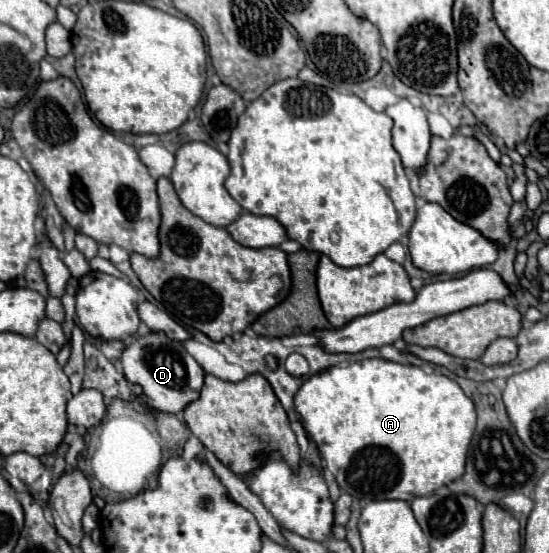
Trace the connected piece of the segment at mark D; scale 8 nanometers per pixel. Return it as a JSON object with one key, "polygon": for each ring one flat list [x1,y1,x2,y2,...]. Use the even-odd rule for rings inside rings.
{"polygon":[[155,332,131,340,121,356,121,366,125,378,131,384,139,384,143,388,143,402,159,412,183,412,189,402,195,402,199,398,205,380,203,368,181,346,181,342,173,342,165,334]]}

